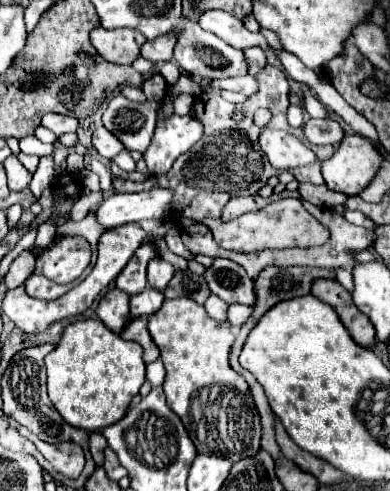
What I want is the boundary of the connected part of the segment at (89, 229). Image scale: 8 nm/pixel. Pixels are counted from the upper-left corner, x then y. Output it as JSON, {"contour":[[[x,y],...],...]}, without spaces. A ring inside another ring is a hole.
{"contour":[[[89,211],[89,215],[83,221],[79,221],[79,223],[67,221],[65,225],[57,227],[57,237],[65,237],[65,235],[81,235],[81,237],[85,237],[93,247],[93,261],[95,261],[97,259],[97,243],[99,243],[99,237],[105,231],[107,229],[97,221],[95,211]]]}

